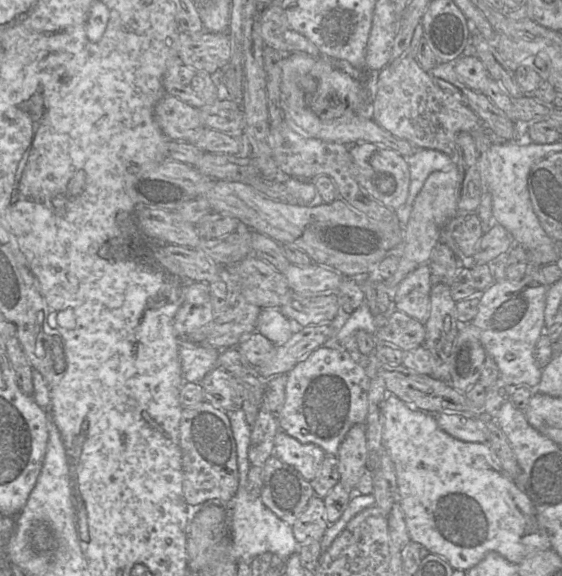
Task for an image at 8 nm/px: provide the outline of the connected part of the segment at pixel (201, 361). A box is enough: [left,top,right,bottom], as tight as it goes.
[178,338,220,383]

